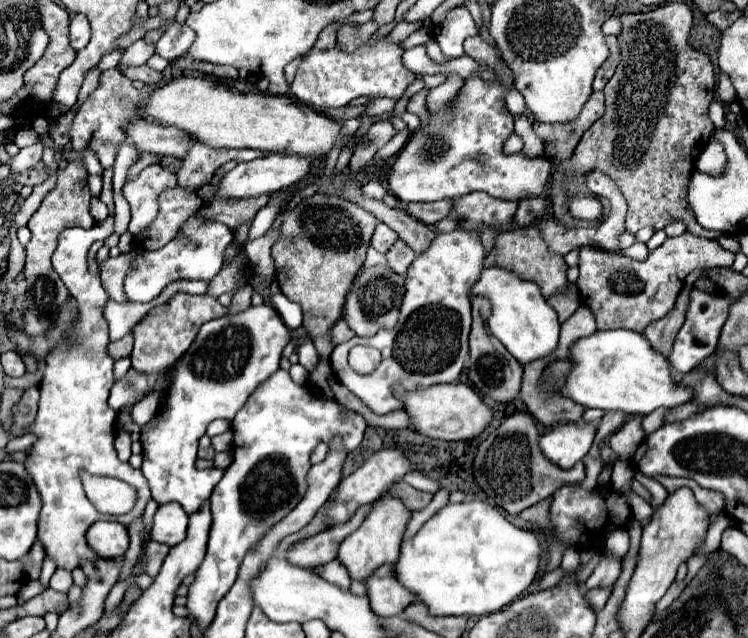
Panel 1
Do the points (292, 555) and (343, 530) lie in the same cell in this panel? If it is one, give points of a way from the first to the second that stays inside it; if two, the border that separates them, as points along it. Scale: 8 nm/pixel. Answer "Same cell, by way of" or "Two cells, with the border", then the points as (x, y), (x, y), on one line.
Same cell, by way of (318, 539)

